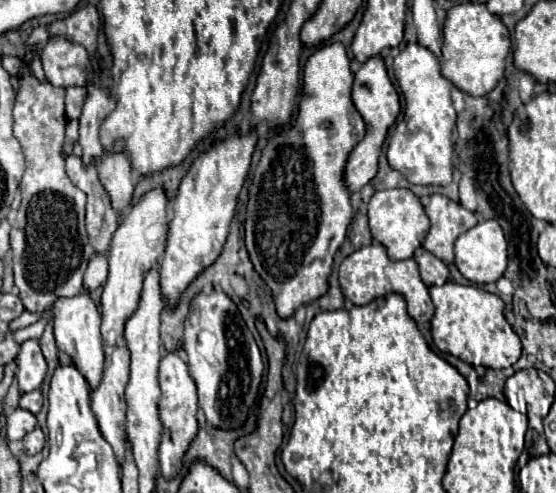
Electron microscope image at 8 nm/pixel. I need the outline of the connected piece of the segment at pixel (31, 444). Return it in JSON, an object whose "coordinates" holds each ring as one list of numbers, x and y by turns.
{"coordinates":[[36,426,30,434,24,436,22,444,24,444,24,452,26,454,38,454,44,448,44,434,42,434,42,430]]}

